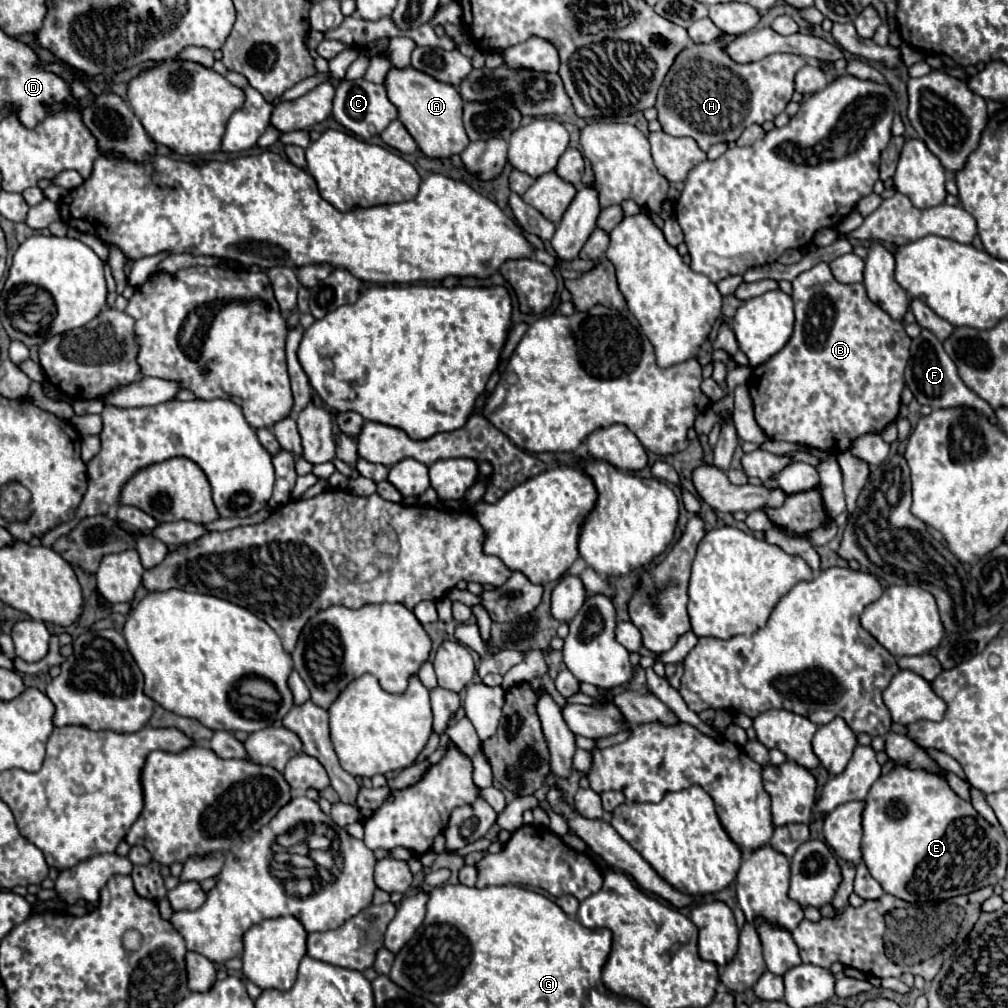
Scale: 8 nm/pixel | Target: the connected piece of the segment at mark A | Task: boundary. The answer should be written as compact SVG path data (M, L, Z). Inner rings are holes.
M413 67L391 69L385 87L389 101L399 109L399 121L403 121L405 129L427 157L449 159L453 155L461 155L469 145L469 137L463 129L463 99L457 95L455 87L435 81Z

